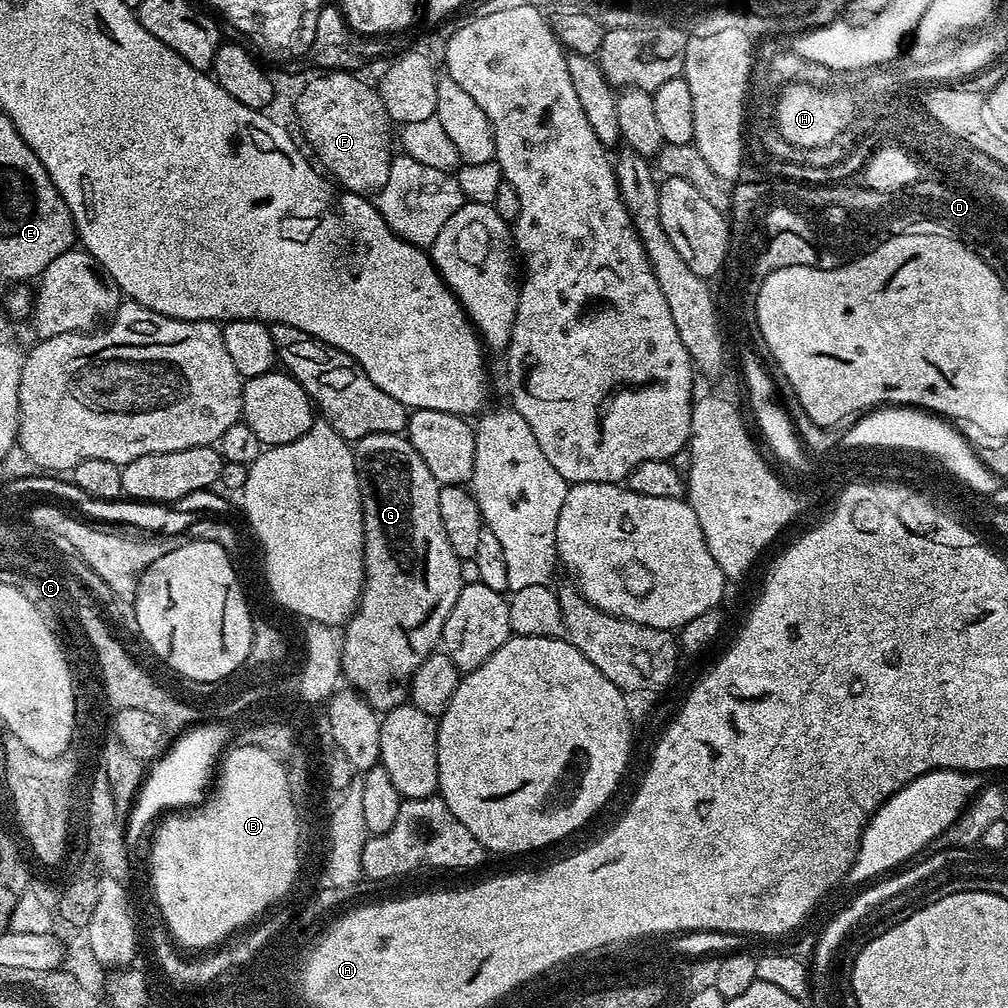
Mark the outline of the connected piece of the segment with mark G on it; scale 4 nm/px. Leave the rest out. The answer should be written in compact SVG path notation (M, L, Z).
M396 433L368 435L362 440L355 441L354 462L356 473L360 483L362 494L362 522L364 523L364 586L360 589L360 600L356 604L356 611L348 617L343 625L342 639L340 640L340 671L345 681L349 680L351 687L359 692L368 703L377 710L396 708L399 704L405 703L408 682L411 680L414 670L422 666L422 662L431 654L437 651L440 644L440 635L446 626L446 618L450 618L450 610L454 610L454 602L458 602L458 594L465 582L460 573L461 560L454 554L450 547L450 541L446 539L446 530L442 530L442 514L438 514L438 494L442 485L430 474L426 462L414 450L414 446L407 440L407 437Z

